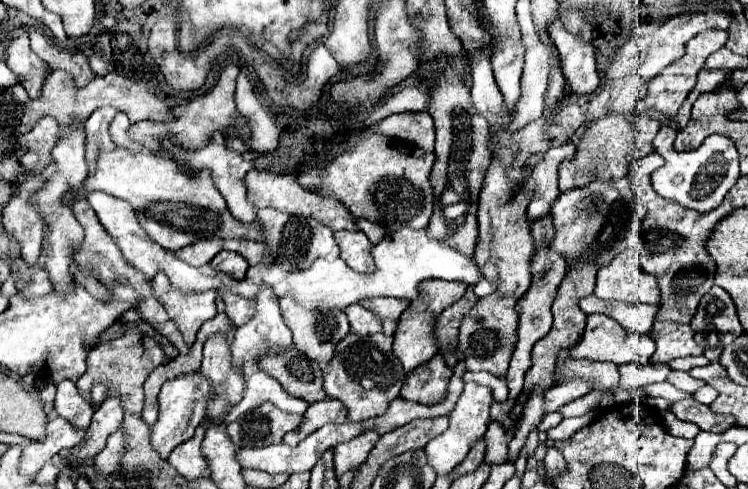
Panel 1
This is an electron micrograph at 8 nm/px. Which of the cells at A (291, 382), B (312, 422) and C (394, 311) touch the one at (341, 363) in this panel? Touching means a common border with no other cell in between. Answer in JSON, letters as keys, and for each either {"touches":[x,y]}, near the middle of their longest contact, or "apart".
{"A":{"touches":[322,384]},"B":{"touches":[342,404]},"C":{"touches":[387,334]}}

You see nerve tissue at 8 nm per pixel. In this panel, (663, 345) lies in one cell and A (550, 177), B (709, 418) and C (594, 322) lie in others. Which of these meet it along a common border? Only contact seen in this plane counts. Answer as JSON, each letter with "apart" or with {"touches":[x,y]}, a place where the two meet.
{"A":"apart","B":"apart","C":{"touches":[654,349]}}

